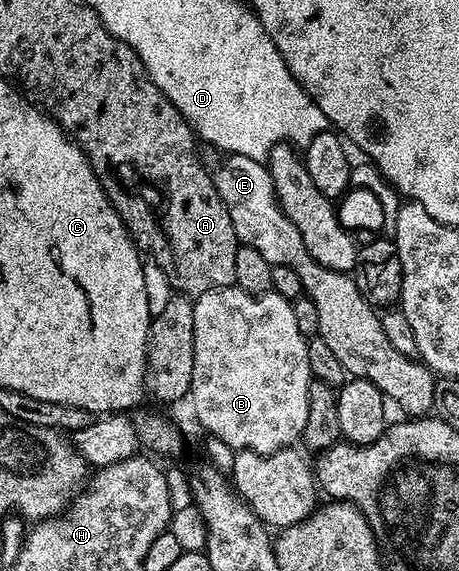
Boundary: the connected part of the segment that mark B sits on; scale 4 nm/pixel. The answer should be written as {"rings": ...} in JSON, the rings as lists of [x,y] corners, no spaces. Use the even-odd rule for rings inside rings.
{"rings":[[[237,286],[217,288],[200,294],[194,300],[194,361],[192,362],[192,386],[188,397],[194,403],[194,416],[207,428],[206,432],[226,443],[233,450],[255,452],[261,456],[272,454],[281,448],[297,445],[302,438],[304,422],[308,422],[308,390],[311,382],[308,362],[308,337],[300,334],[296,318],[292,315],[292,303],[285,300],[279,292],[269,291],[262,296],[253,296]]]}

